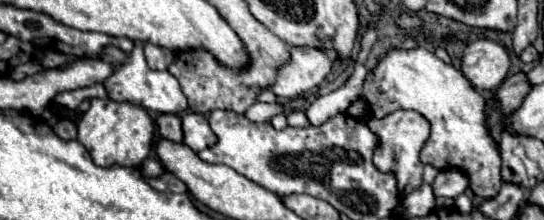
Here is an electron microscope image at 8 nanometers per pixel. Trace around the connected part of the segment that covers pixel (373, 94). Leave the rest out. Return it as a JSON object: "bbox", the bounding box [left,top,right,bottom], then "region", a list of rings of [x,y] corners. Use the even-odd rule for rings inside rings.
{"bbox":[364,49,502,199],"region":[[[388,49],[364,79],[364,97],[376,119],[392,113],[392,109],[414,109],[428,117],[432,133],[428,145],[422,149],[420,159],[436,169],[454,167],[462,171],[474,195],[492,199],[502,187],[500,177],[500,153],[486,129],[484,99],[474,91],[470,81],[452,65],[440,61],[428,49]]]}

